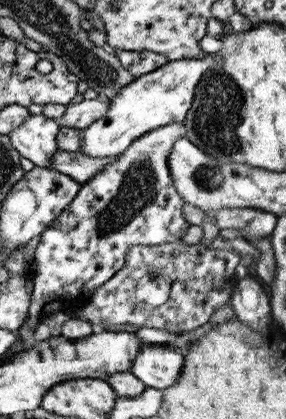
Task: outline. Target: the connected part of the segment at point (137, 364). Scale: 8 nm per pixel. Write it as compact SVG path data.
M142 344L130 373L146 388L165 390L176 385L183 373L184 356L165 344Z

